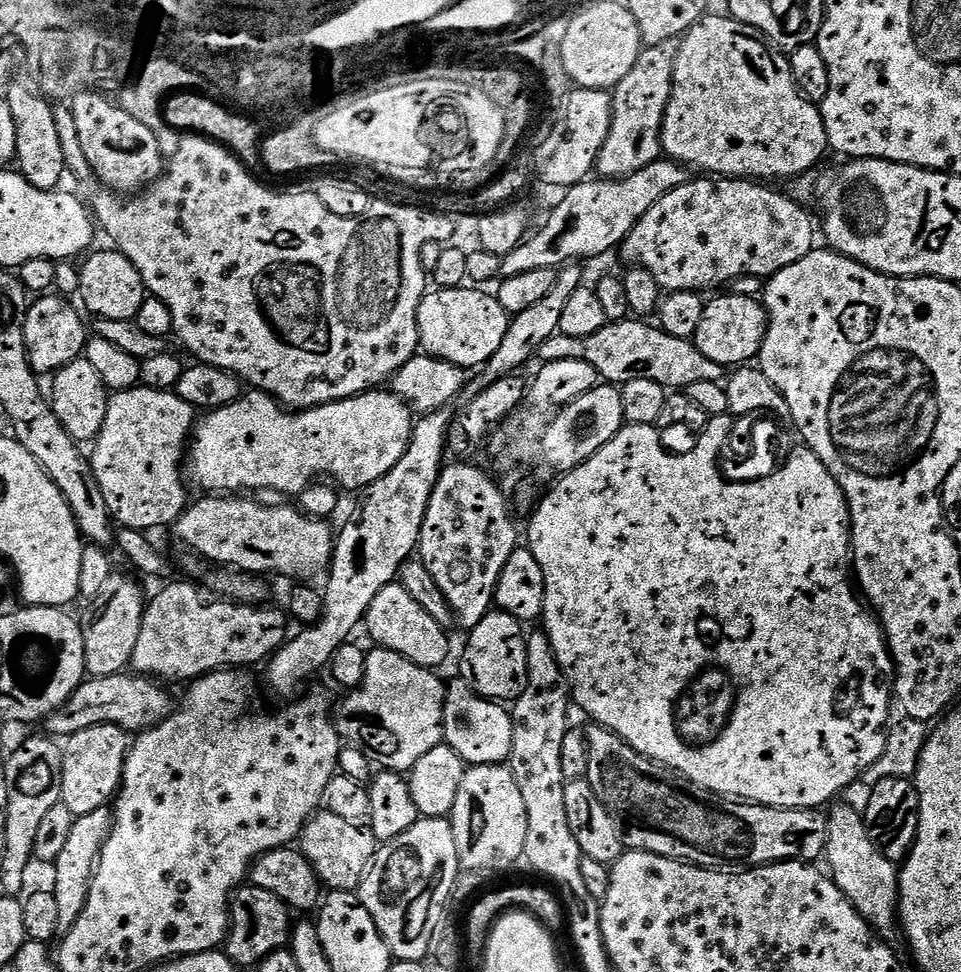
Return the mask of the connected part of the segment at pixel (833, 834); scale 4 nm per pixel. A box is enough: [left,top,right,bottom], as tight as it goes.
[824,803,900,938]

